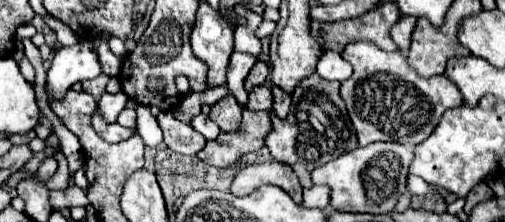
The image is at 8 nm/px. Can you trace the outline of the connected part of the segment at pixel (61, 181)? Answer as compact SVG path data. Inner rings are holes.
M56 152L54 156L58 160L58 170L56 174L46 182L46 187L49 190L64 190L68 187L68 162L64 158L62 152Z

